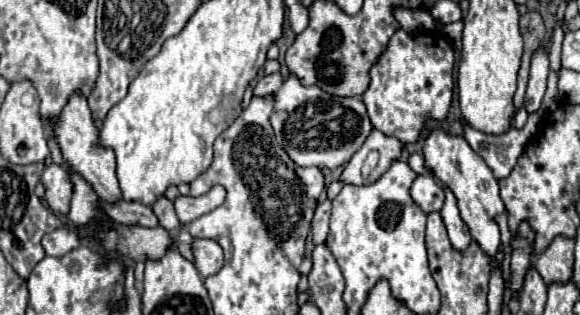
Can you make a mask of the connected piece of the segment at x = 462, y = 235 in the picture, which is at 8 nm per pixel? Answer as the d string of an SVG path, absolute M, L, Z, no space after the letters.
M442 185L442 189L444 189L444 195L446 195L446 201L444 201L444 207L440 209L440 215L444 219L444 225L448 229L448 237L450 237L452 245L462 251L470 245L472 235L470 235L470 231L466 229L466 223L460 217L458 201L456 201L454 193L450 193L450 189L446 189L446 185Z

